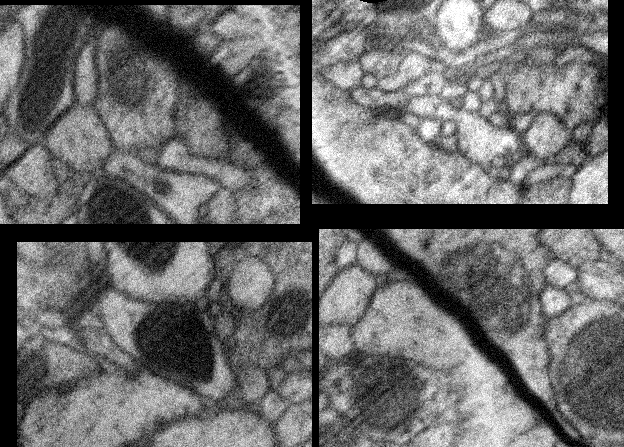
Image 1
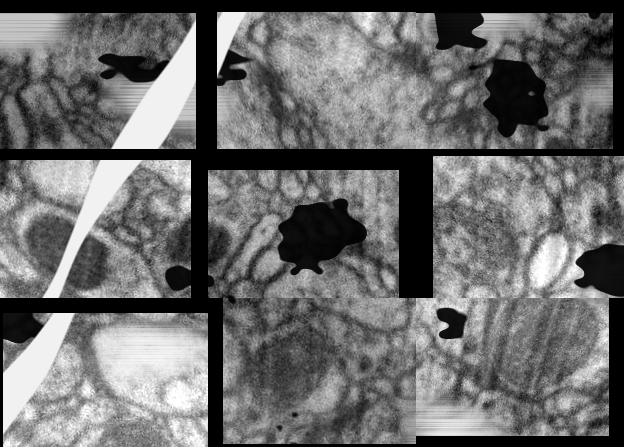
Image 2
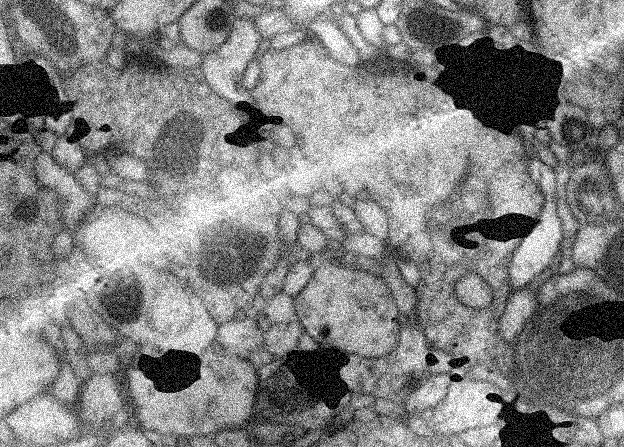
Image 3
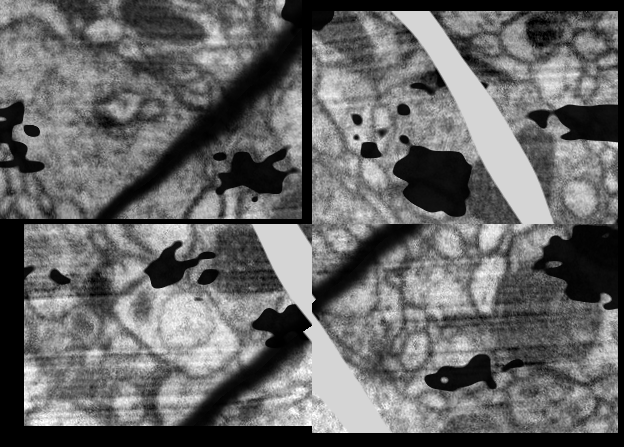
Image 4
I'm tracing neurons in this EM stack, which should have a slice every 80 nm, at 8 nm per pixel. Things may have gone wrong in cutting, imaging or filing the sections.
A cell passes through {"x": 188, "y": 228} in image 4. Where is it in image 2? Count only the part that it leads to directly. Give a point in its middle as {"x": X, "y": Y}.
{"x": 57, "y": 164}

